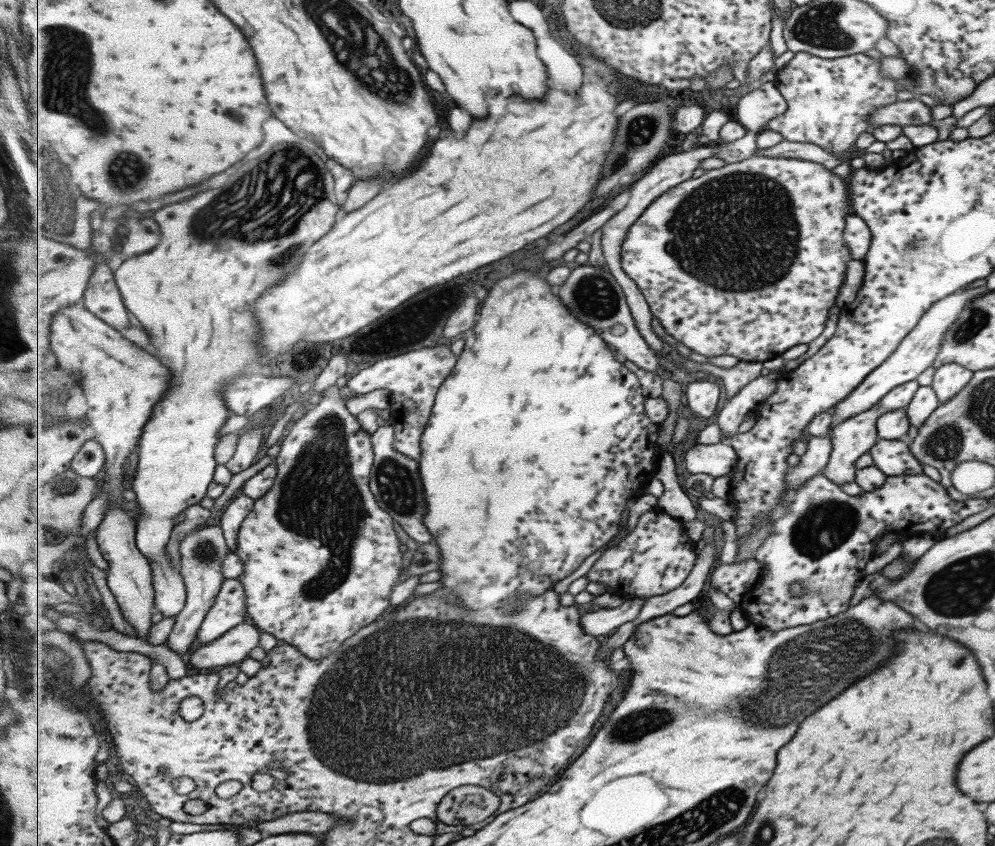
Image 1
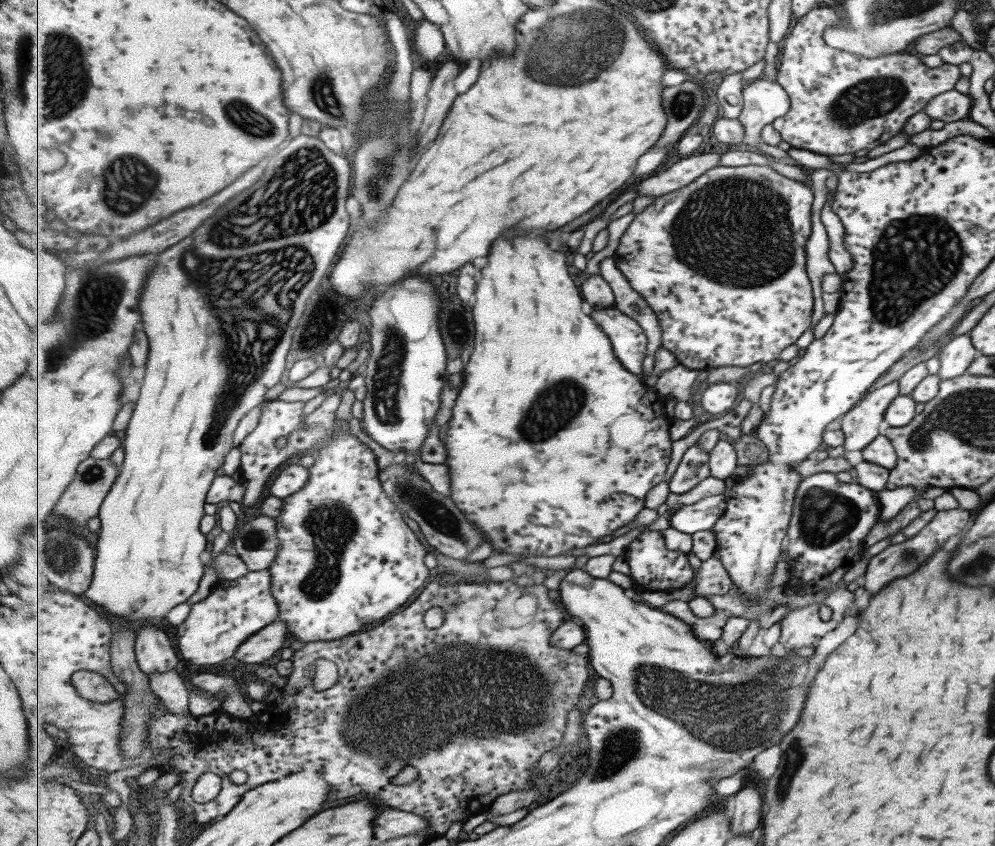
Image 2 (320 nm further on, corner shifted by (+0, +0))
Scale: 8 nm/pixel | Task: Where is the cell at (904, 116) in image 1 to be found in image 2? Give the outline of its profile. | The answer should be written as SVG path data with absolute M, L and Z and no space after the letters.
M955 89L939 94L927 103L923 112L931 120L942 120L944 123L967 118L971 100L968 95L959 94Z

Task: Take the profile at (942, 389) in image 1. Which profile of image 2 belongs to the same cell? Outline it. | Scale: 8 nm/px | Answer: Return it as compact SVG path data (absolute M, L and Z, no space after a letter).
M965 333L946 341L937 353L939 369L936 375L940 380L955 378L966 372L968 364L979 354L971 346L969 333Z

